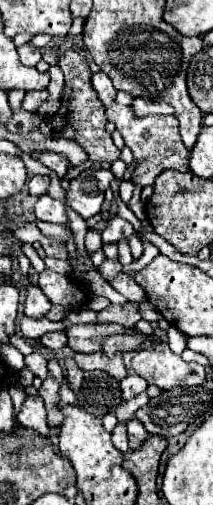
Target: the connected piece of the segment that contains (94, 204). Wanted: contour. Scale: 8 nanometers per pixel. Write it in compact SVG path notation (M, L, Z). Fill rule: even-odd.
M82 170L80 176L70 182L70 188L66 192L66 204L84 220L98 214L104 202L104 190L110 186L112 180L114 174L110 170Z

